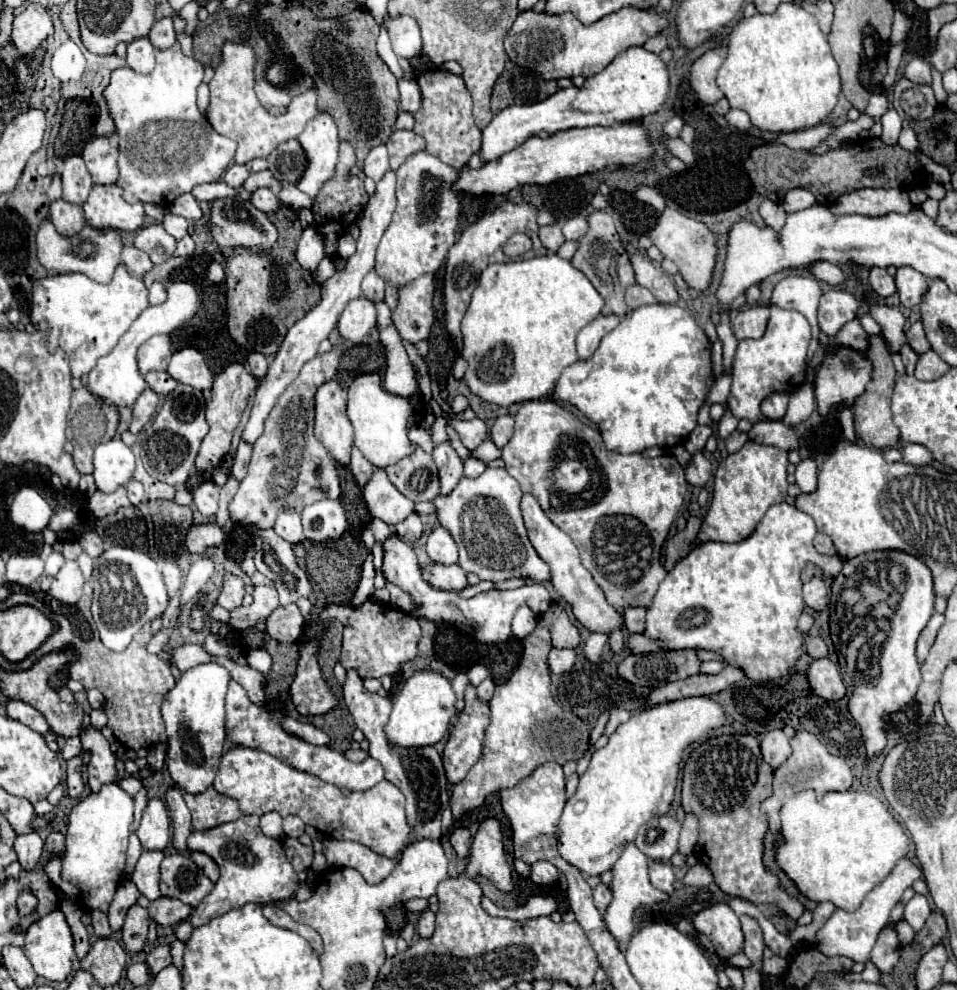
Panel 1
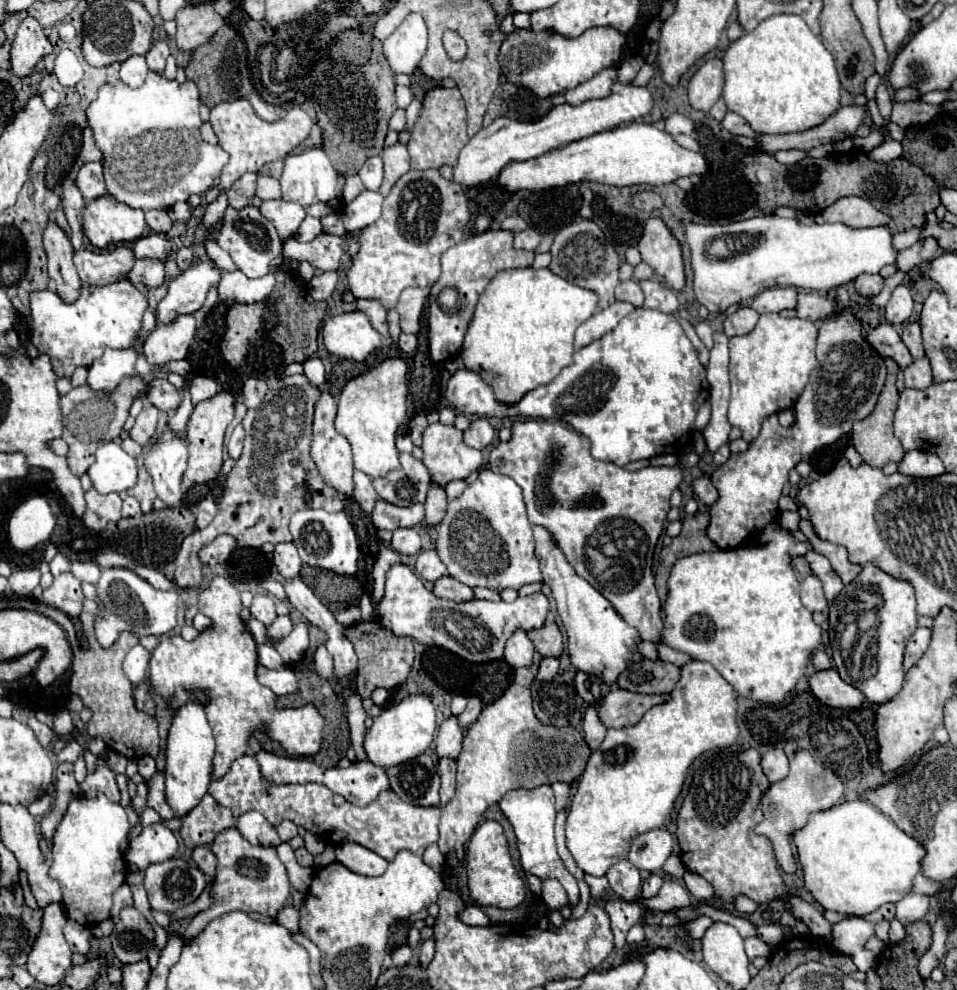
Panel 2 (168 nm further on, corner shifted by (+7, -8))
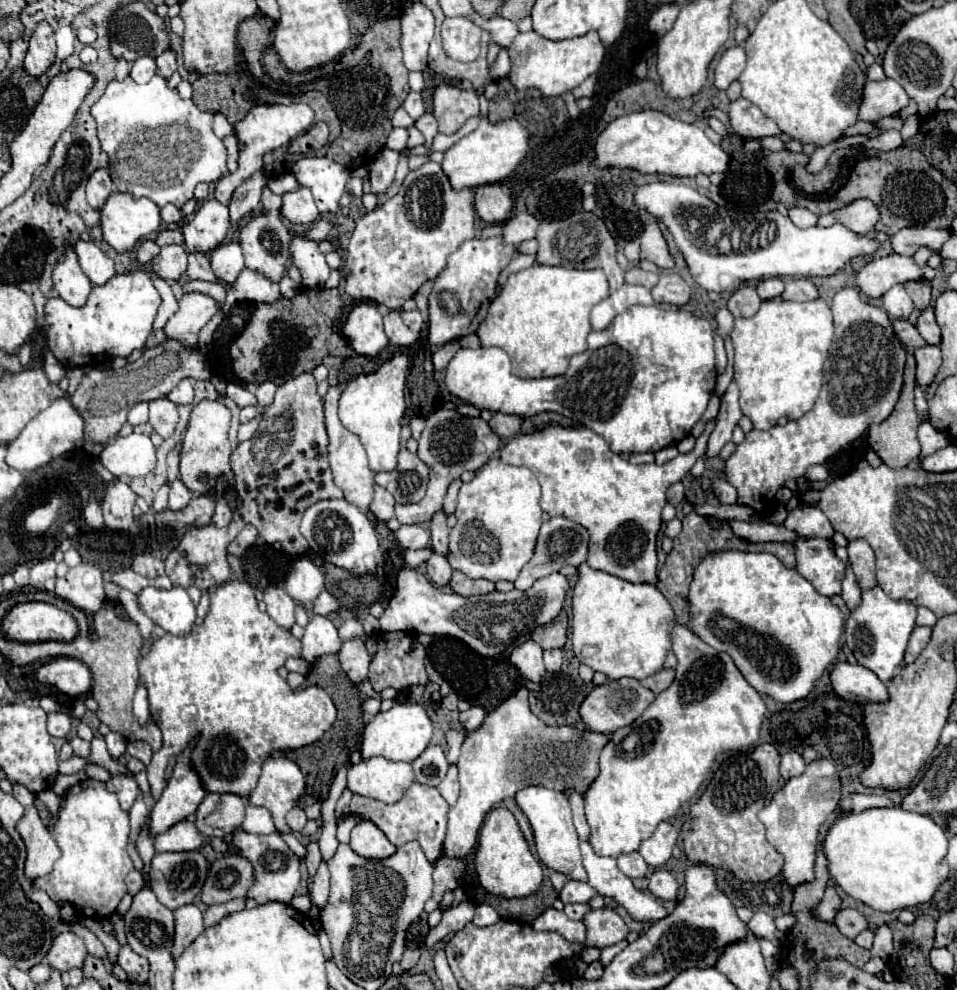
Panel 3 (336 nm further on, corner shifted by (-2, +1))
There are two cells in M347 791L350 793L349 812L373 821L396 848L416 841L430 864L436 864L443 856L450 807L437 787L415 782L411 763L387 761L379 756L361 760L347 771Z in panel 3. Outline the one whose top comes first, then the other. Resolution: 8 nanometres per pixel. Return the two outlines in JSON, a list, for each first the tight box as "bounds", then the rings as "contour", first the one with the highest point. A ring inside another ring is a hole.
[{"bounds":[347,756,415,804],"contour":[[[379,756],[367,759],[367,761],[361,760],[347,771],[347,791],[350,795],[363,795],[363,797],[383,801],[385,804],[401,801],[406,790],[414,783],[415,773],[411,763],[387,761]]]},{"bounds":[349,782,449,864],"contour":[[[418,782],[406,790],[398,803],[385,804],[383,801],[356,794],[350,795],[349,800],[349,812],[361,815],[363,820],[373,821],[396,848],[402,847],[409,841],[419,843],[430,864],[436,864],[438,858],[443,856],[442,848],[447,830],[449,808],[437,787]]]}]

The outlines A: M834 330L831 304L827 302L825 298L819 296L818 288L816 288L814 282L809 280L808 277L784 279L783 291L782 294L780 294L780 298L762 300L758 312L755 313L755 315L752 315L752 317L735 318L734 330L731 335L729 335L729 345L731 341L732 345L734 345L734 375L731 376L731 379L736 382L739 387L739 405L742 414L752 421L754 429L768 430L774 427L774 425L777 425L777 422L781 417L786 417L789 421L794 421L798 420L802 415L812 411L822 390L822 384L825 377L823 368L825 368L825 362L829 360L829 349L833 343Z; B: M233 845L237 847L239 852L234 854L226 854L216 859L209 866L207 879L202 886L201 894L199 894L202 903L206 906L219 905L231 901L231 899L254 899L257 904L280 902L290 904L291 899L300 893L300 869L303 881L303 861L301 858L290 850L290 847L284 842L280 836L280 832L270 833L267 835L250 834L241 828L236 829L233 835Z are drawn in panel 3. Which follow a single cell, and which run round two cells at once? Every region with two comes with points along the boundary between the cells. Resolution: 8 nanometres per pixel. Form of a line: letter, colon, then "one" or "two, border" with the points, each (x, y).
A: two, border (818, 296), (810, 300), (800, 301), (780, 299)
B: two, border (238, 853), (253, 867), (254, 879), (246, 892), (247, 897)

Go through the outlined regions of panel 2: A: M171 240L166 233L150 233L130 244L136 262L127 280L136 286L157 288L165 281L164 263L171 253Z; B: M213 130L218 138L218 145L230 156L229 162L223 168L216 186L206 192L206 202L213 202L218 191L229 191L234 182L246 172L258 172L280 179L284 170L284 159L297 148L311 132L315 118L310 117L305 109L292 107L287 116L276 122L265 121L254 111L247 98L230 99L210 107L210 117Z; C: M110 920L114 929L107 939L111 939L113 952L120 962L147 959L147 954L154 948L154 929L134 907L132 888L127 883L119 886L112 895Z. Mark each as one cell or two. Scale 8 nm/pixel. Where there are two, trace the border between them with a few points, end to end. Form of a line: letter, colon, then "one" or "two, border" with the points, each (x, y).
A: two, border (136, 259), (151, 257), (163, 263)
B: two, border (283, 159), (274, 159), (265, 163), (258, 170), (259, 172)
C: two, border (133, 907), (125, 907), (119, 913), (116, 924)

